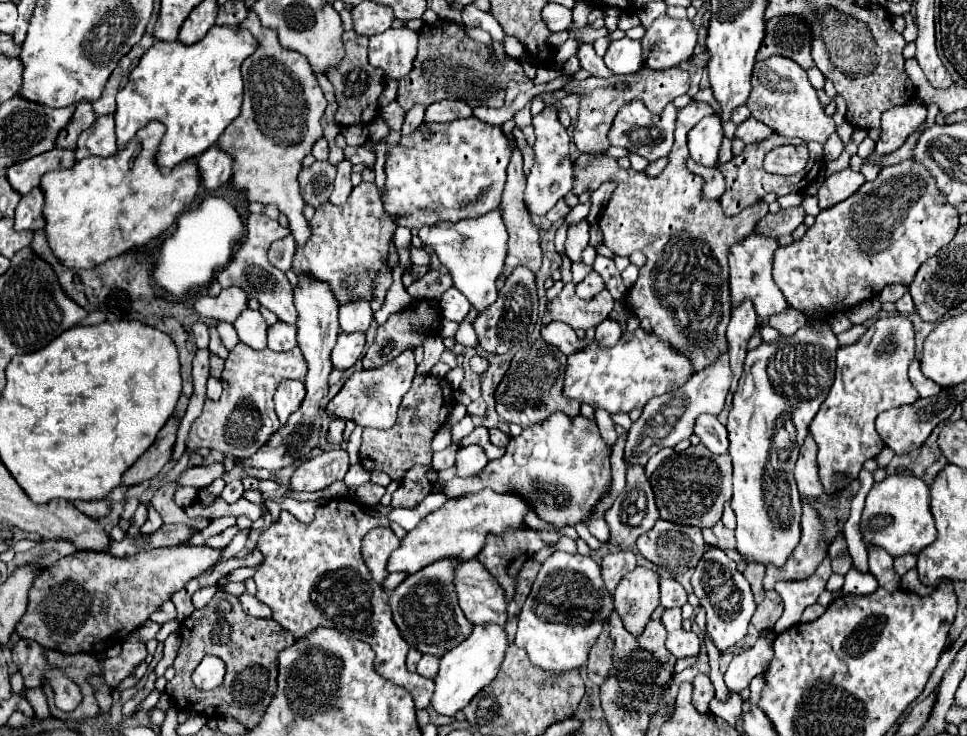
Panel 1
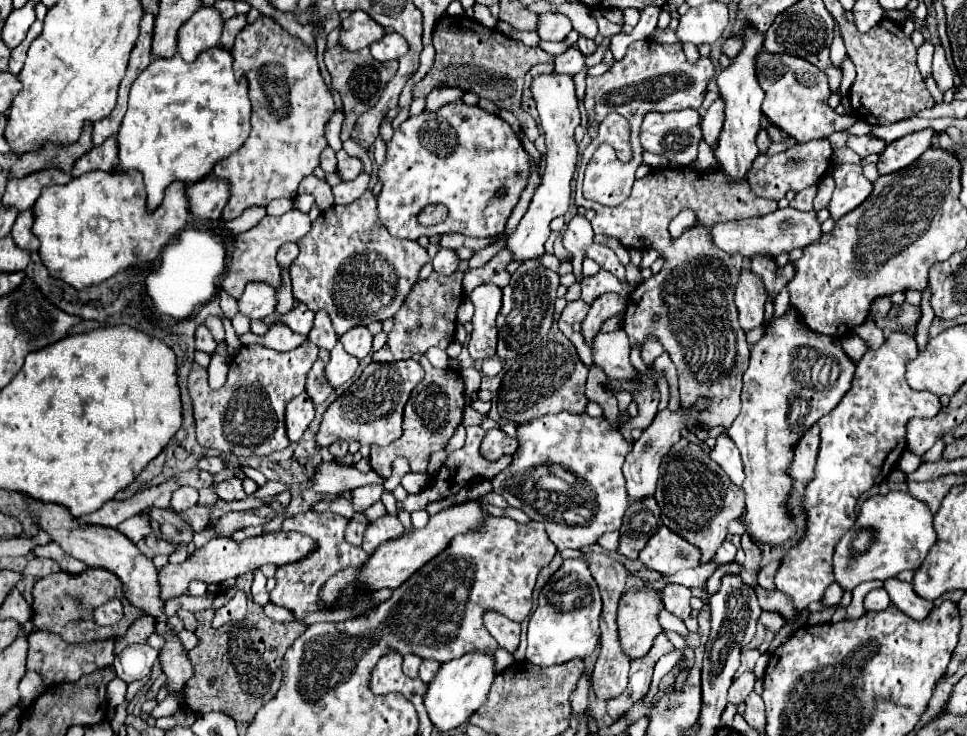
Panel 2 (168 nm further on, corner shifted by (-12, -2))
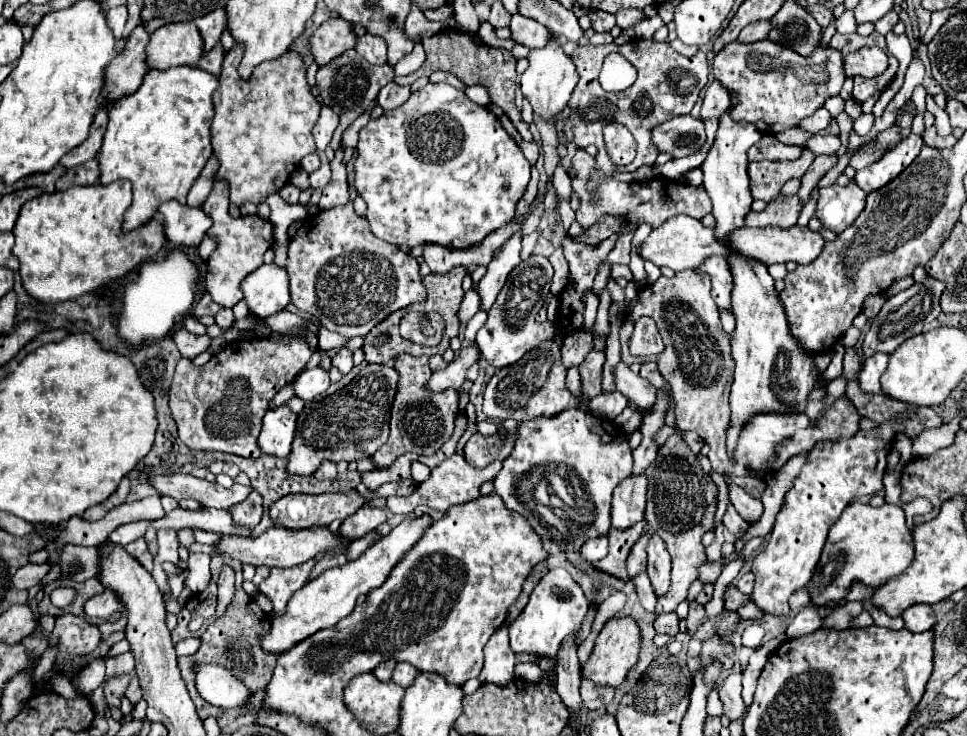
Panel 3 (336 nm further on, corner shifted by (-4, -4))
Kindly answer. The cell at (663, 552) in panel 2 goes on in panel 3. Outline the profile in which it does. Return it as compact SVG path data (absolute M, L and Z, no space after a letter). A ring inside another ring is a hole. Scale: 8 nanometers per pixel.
M641 535L639 541L631 547L629 557L627 557L627 571L629 571L629 575L635 575L635 573L647 569L647 553L645 553L647 541L649 541L649 537Z

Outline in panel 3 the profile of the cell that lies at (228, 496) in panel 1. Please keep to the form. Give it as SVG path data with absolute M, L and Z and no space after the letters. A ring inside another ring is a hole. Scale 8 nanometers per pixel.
M171 473L171 475L155 475L149 483L157 489L159 495L167 495L173 499L195 499L205 508L225 509L237 505L247 499L251 487L233 485L231 488L221 487L217 483L209 483L205 479L197 479L187 473Z

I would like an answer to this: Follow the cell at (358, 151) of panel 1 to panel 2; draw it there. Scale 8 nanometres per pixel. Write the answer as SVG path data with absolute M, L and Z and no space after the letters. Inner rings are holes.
M343 149L337 153L337 171L343 179L355 179L363 169L363 163L359 157L349 157Z

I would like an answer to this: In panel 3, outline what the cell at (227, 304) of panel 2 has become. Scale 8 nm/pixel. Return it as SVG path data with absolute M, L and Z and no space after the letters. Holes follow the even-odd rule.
M221 309L221 311L215 315L215 323L217 323L223 331L227 331L227 329L235 323L233 311L231 311L231 309Z

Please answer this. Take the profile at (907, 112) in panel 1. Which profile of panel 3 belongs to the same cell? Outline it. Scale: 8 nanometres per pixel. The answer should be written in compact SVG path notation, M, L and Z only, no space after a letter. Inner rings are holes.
M911 133L895 149L891 149L881 161L873 163L871 167L865 167L865 169L857 171L855 183L865 193L871 193L871 191L877 191L877 189L885 187L891 179L895 179L903 169L907 169L915 161L921 147L923 147L921 137Z

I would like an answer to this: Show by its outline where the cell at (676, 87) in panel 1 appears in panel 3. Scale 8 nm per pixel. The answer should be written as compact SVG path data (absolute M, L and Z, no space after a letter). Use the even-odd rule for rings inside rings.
M633 39L625 45L615 45L615 43L599 45L599 47L577 45L575 51L571 53L571 59L577 65L581 79L569 99L569 107L573 113L569 115L564 126L564 133L567 141L574 143L577 147L587 147L589 143L597 145L599 149L597 169L603 171L605 175L613 175L615 171L637 171L641 165L653 165L659 155L659 149L651 141L651 131L657 125L677 115L691 113L693 105L699 99L699 91L707 85L707 73L709 73L709 65L707 65L703 51L697 51L693 57L683 57L677 51L673 51L669 43L657 43L657 41L647 41L647 39ZM609 53L621 53L637 69L635 85L631 85L629 89L621 93L605 93L597 81L603 59ZM609 121L623 123L637 139L637 157L633 159L633 163L617 167L609 159L605 151L605 143L603 143L603 127Z

